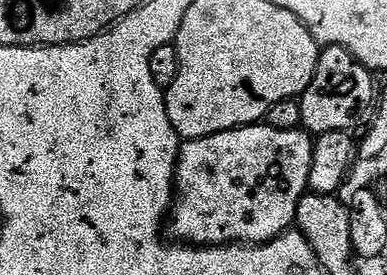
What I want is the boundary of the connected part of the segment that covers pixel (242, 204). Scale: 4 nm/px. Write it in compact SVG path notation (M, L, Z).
M268 123L241 125L238 129L220 131L207 137L192 137L181 142L178 151L178 172L176 174L176 196L168 214L168 229L175 233L179 242L205 247L207 245L263 245L274 241L281 233L291 232L298 220L298 208L302 198L307 196L310 184L309 172L312 170L315 138L309 132L297 129L277 129Z

